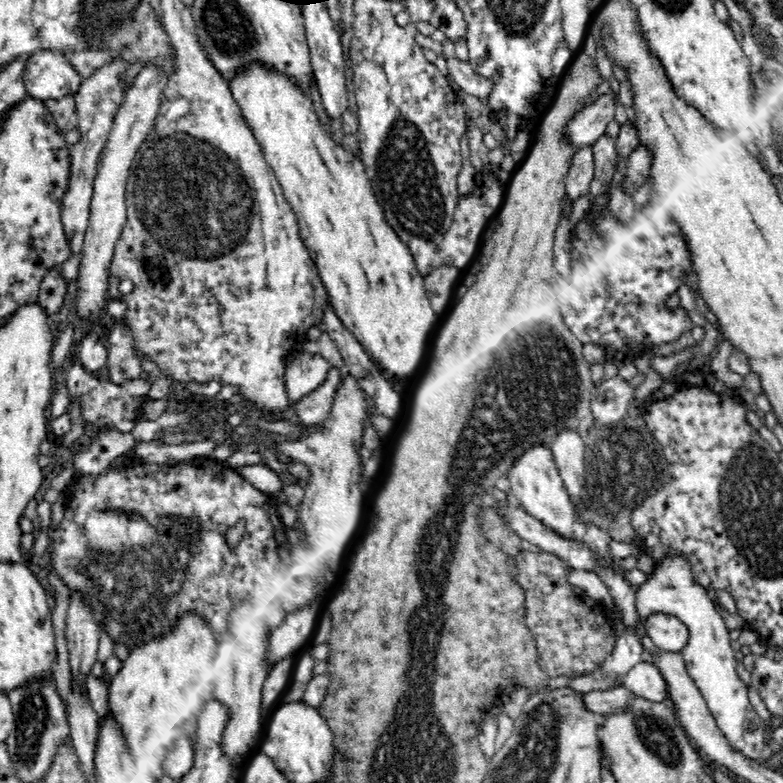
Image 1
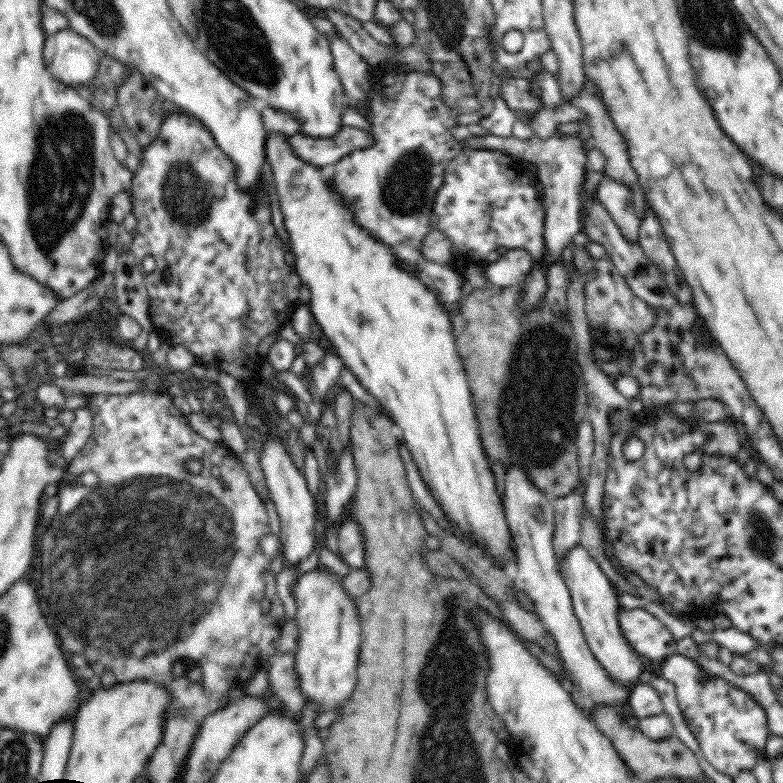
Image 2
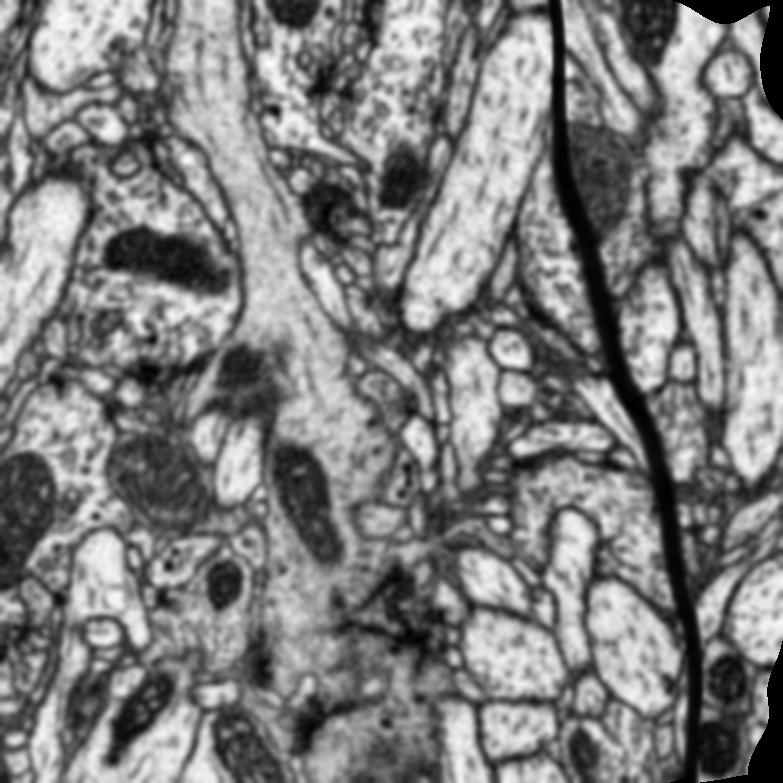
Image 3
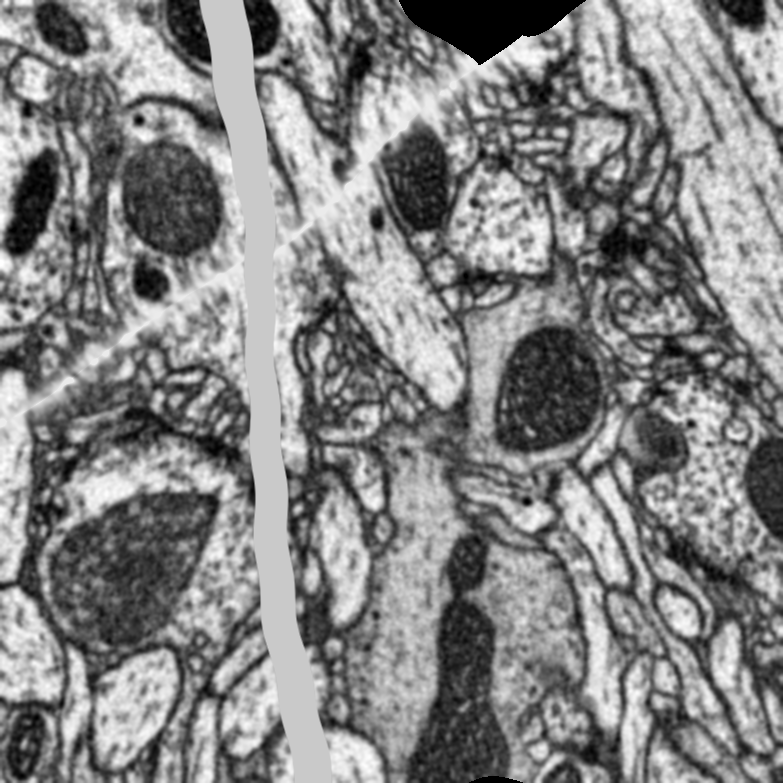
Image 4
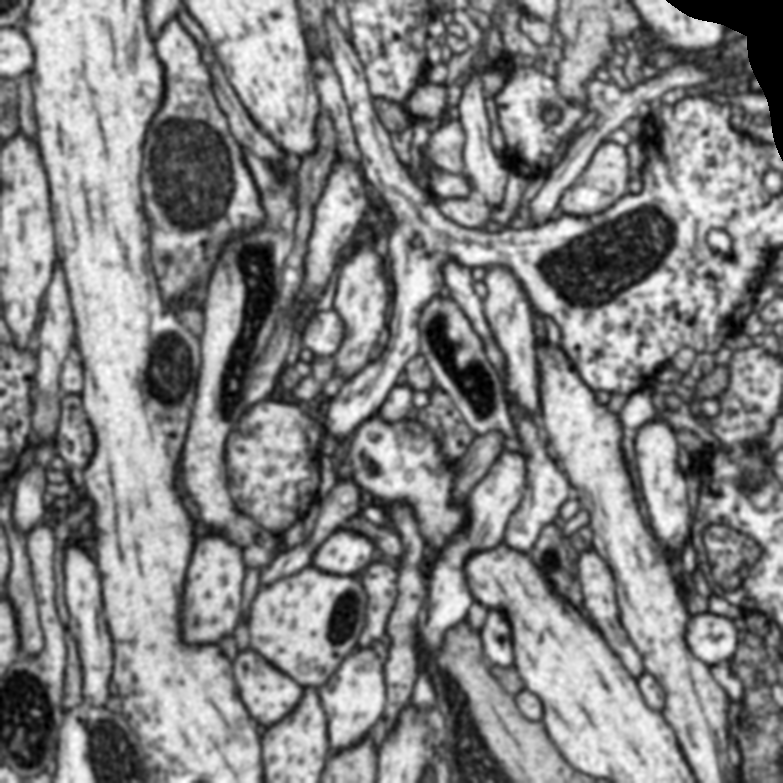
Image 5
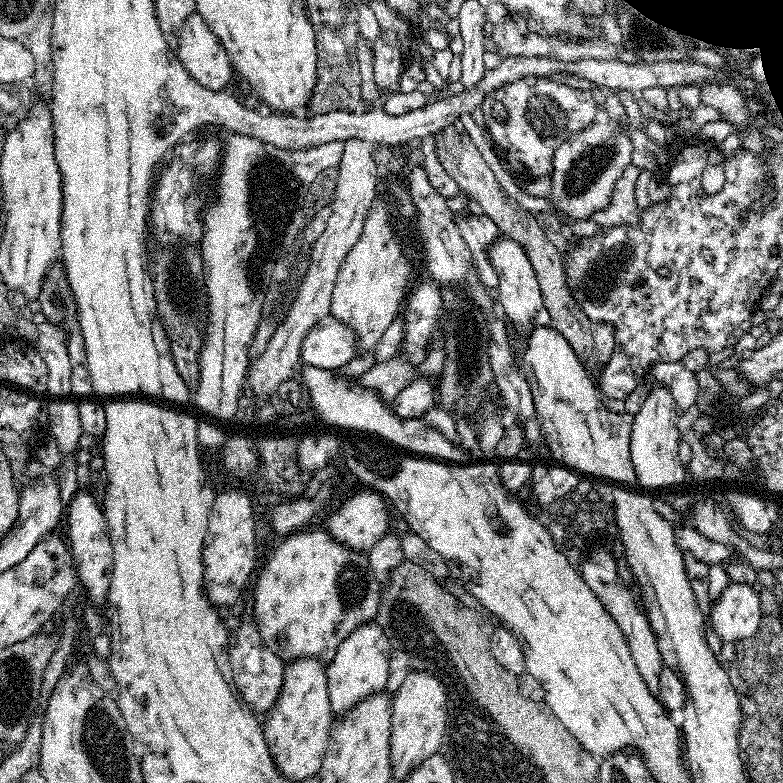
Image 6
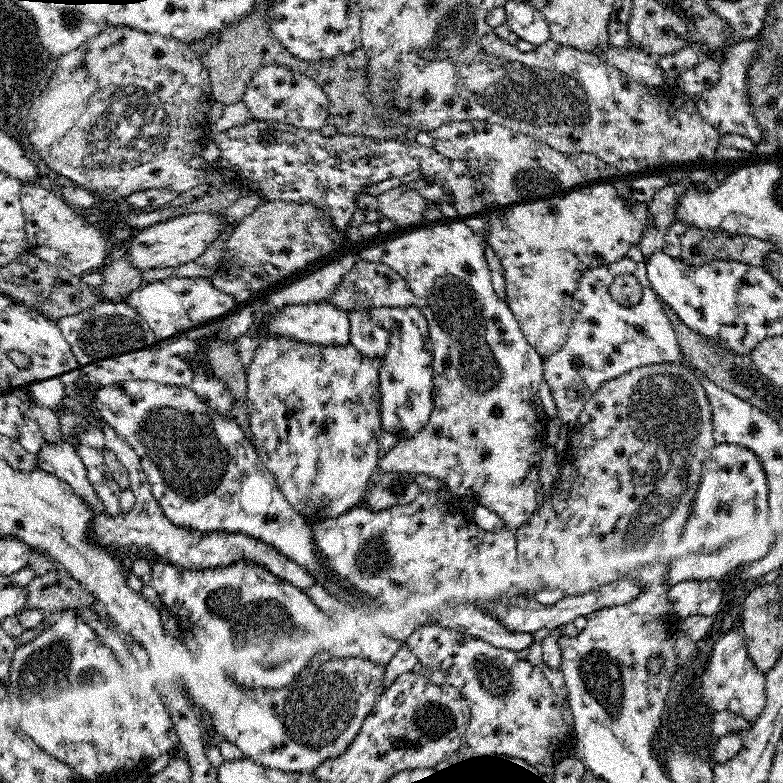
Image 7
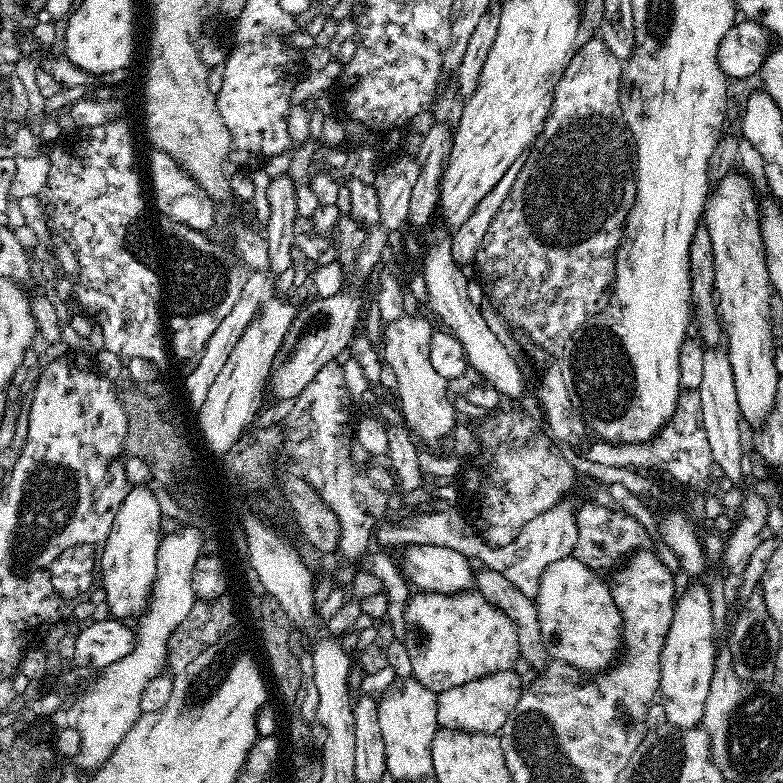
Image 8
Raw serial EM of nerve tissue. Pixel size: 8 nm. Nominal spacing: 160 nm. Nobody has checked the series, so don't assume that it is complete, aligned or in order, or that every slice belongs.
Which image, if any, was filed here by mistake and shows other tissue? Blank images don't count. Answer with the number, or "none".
7

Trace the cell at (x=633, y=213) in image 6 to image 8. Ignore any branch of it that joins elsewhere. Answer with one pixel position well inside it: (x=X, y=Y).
(x=175, y=196)

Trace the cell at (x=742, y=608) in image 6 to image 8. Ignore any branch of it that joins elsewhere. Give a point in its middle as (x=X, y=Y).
(x=108, y=640)

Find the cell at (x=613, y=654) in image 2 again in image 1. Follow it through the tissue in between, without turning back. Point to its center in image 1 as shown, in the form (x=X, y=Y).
(x=537, y=488)

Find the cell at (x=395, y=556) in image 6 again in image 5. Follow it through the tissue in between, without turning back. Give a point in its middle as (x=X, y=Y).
(x=382, y=581)

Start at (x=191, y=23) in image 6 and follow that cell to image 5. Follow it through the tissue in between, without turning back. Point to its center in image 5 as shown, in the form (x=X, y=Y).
(x=196, y=193)

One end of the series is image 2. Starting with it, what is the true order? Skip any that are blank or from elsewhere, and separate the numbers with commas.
2, 4, 1, 3, 8, 5, 6

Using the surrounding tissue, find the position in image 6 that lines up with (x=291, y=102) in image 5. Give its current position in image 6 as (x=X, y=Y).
(x=307, y=116)

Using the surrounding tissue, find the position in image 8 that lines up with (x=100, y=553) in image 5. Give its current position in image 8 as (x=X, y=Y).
(x=682, y=563)

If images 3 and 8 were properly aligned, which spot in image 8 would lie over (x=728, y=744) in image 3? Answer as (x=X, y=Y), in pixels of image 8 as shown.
(x=756, y=741)

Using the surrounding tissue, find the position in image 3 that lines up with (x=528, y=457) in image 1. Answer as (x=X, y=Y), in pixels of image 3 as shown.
(x=239, y=468)

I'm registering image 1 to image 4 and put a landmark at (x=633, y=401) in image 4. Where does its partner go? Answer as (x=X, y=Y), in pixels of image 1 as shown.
(x=615, y=413)

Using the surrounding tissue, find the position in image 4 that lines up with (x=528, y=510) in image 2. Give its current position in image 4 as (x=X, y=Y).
(x=545, y=476)

